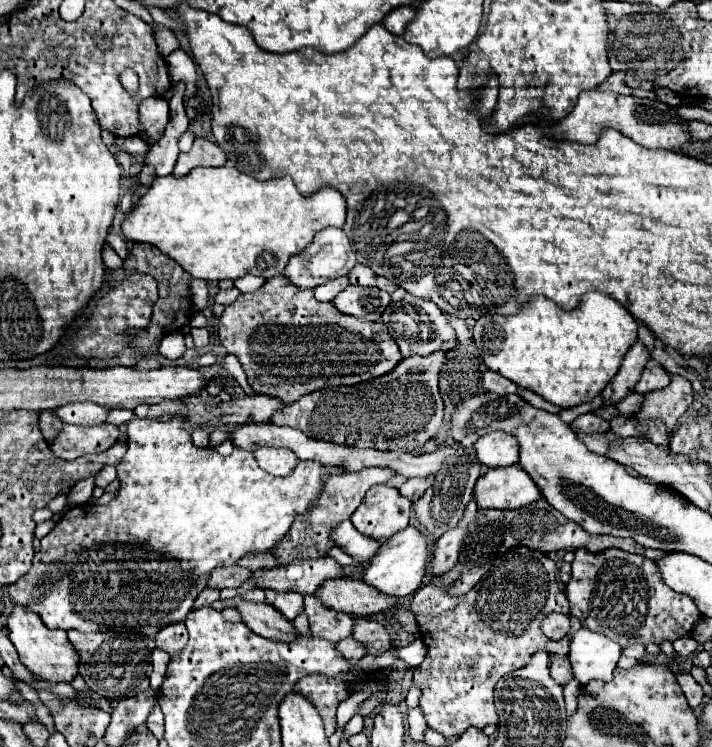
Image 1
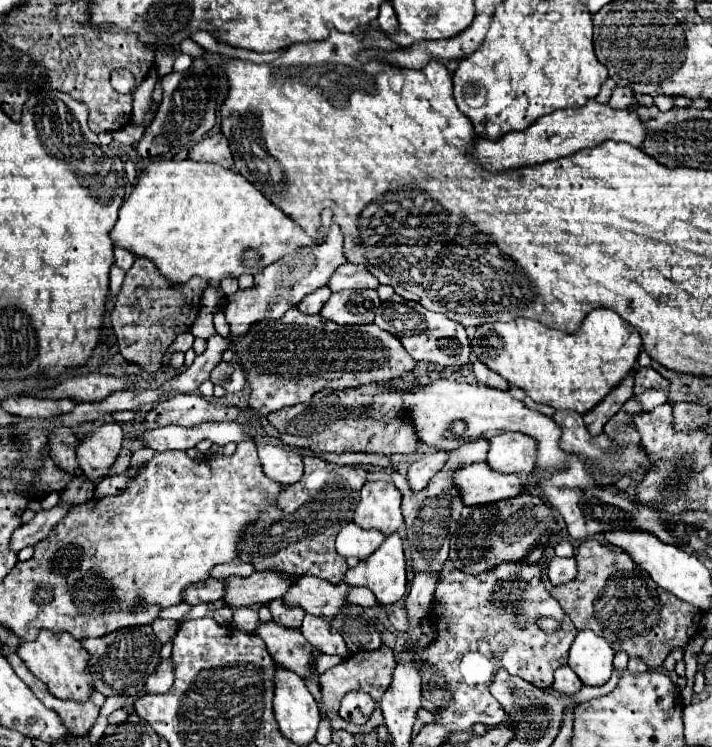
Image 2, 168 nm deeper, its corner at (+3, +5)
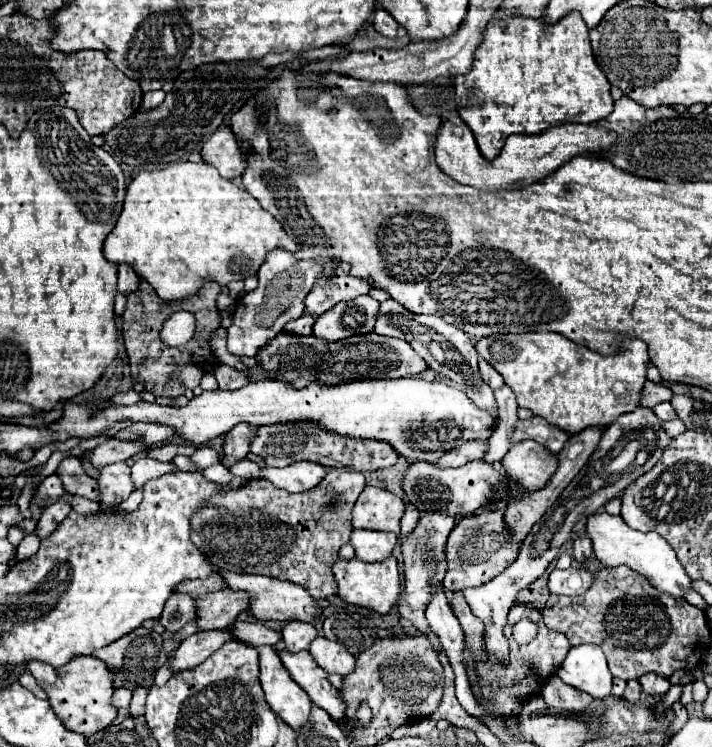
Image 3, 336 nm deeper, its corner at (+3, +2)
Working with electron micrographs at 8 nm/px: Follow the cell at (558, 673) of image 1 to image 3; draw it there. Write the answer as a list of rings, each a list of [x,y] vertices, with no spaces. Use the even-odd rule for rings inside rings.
[[[558,676],[548,678],[542,690],[542,698],[546,706],[556,710],[568,710],[568,712],[580,712],[584,710],[594,698],[590,694],[584,694],[568,684],[564,684]]]

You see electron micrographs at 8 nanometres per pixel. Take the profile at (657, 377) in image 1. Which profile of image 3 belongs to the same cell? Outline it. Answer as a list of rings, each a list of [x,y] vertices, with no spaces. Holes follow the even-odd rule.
[[[646,382],[642,390],[642,406],[654,408],[660,402],[668,402],[672,398],[672,390],[668,386],[660,386],[654,382]]]

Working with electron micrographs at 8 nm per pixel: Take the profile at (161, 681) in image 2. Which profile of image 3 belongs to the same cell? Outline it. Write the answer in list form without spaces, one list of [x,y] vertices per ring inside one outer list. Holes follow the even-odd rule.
[[[232,628],[230,630],[206,630],[206,632],[192,634],[184,642],[180,642],[178,650],[174,650],[174,658],[170,660],[172,672],[198,666],[200,662],[210,658],[210,654],[214,654],[224,642],[230,642],[232,638],[236,638],[232,634]]]

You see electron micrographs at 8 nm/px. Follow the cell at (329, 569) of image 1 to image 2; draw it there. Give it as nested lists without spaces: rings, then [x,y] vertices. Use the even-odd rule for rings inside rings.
[[[256,571],[250,577],[228,577],[224,601],[234,607],[250,607],[252,603],[270,603],[284,597],[294,577],[280,571]]]

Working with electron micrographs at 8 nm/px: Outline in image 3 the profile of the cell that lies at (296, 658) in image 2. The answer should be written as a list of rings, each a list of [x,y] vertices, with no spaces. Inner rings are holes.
[[[284,650],[278,654],[290,676],[298,682],[298,686],[306,690],[310,700],[322,710],[326,710],[338,726],[342,726],[346,722],[344,700],[340,698],[340,690],[336,690],[328,682],[328,674],[320,666],[316,666],[316,660],[308,652],[290,654],[288,650]]]

